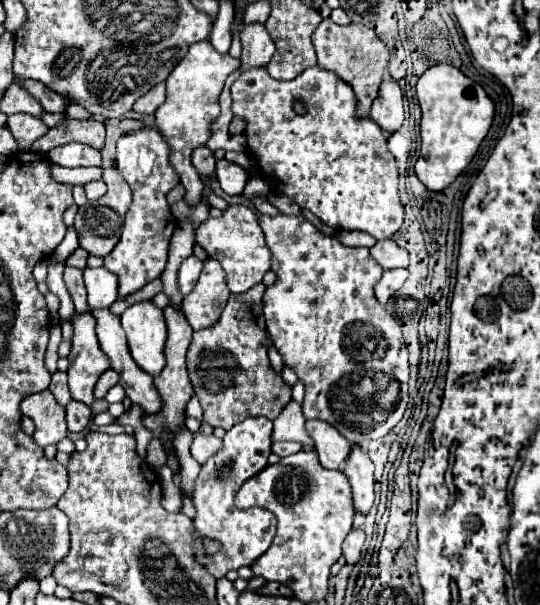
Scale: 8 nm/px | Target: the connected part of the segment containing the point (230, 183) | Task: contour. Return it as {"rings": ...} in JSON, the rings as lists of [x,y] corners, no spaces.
{"rings":[[[222,159],[222,161],[216,161],[216,179],[228,195],[240,195],[248,181],[248,173],[242,167]]]}

